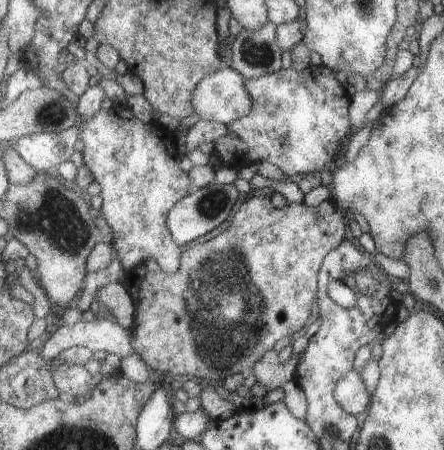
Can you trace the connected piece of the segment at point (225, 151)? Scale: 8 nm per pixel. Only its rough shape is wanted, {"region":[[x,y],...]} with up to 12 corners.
{"region":[[326,65],[247,80],[214,144],[239,171],[319,174],[352,127]]}

